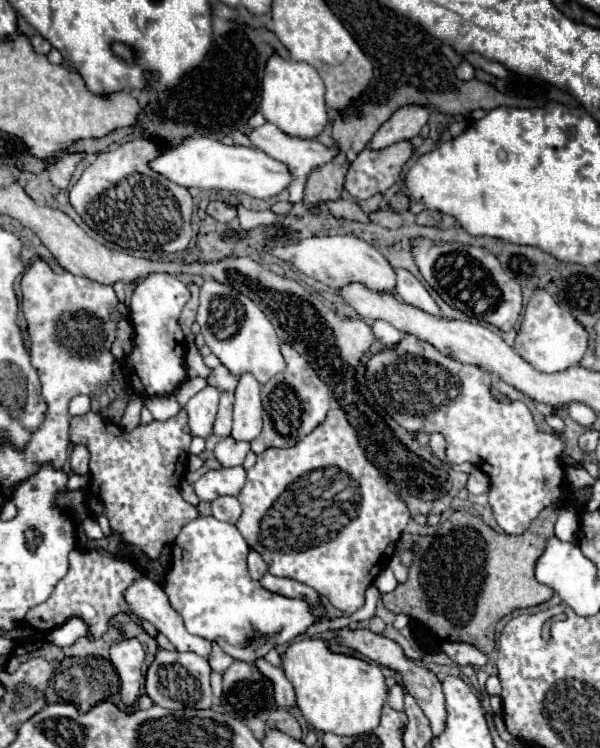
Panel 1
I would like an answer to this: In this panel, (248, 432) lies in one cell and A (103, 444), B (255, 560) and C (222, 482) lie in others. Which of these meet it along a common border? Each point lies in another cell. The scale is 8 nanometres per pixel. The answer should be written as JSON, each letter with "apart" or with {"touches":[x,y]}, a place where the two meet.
{"A":"apart","B":"apart","C":"apart"}

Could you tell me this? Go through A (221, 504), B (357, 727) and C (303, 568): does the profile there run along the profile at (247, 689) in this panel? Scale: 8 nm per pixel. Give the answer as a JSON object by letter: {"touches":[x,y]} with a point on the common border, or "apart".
{"A":"apart","B":"apart","C":"apart"}

